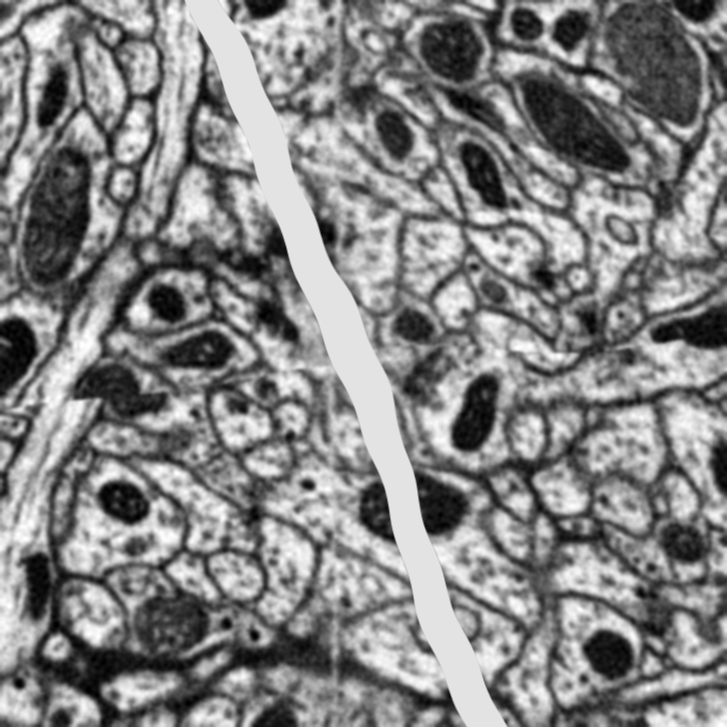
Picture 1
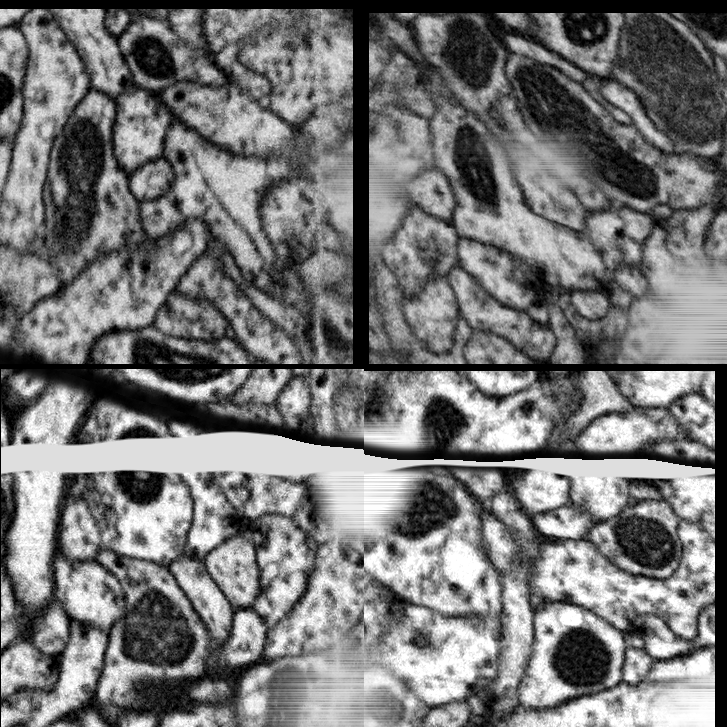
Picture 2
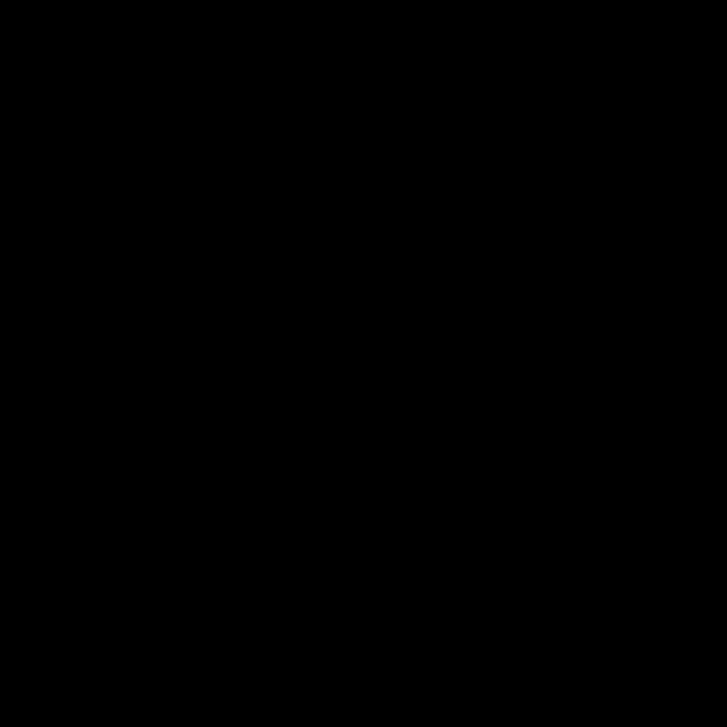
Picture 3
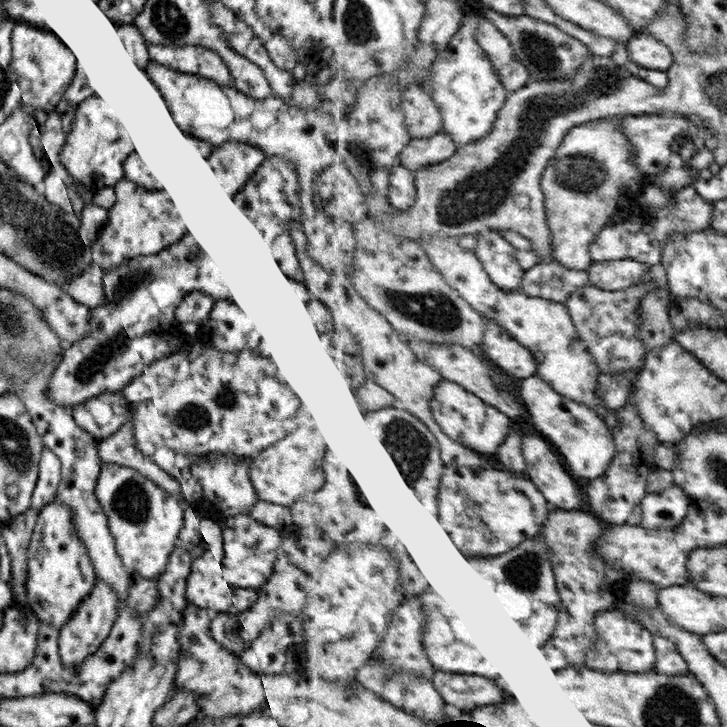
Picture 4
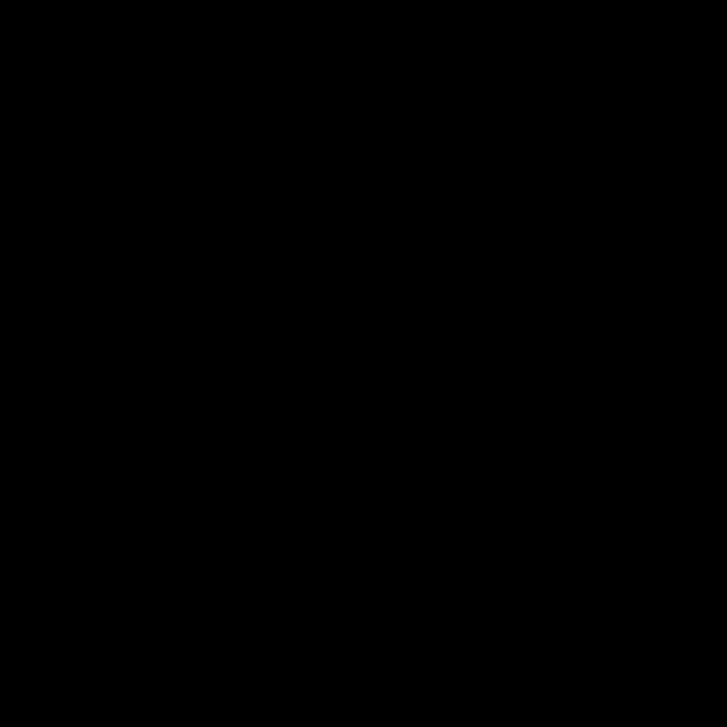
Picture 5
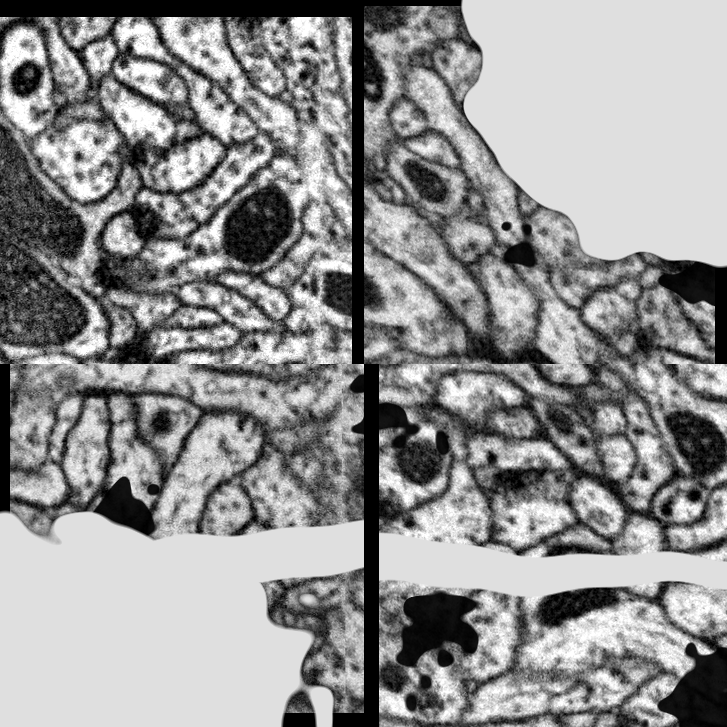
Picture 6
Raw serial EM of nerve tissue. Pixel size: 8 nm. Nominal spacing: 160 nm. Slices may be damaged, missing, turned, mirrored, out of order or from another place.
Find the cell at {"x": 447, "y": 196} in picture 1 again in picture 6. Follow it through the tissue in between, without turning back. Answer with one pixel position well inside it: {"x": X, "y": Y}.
{"x": 433, "y": 145}

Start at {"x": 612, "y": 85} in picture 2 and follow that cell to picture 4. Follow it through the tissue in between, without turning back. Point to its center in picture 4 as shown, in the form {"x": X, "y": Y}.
{"x": 647, "y": 50}

